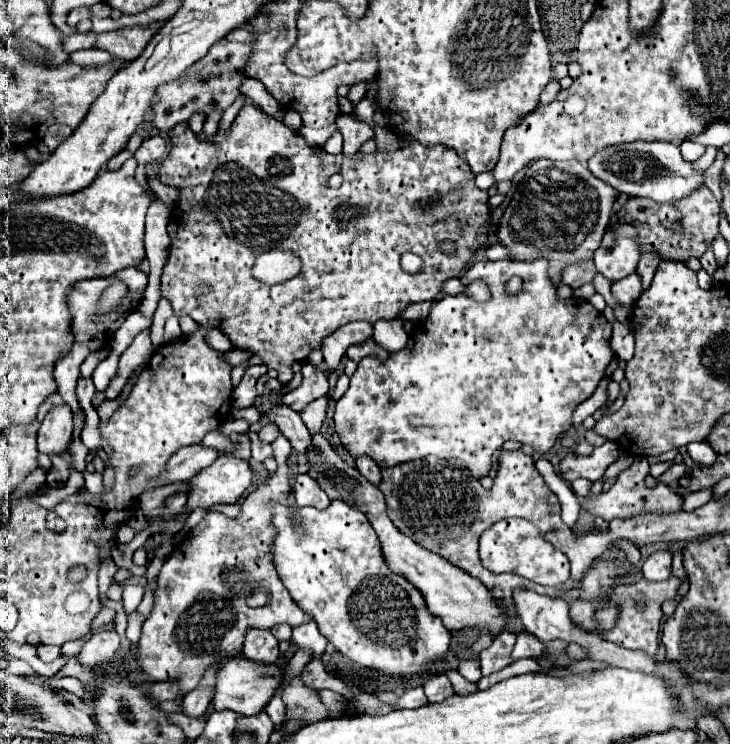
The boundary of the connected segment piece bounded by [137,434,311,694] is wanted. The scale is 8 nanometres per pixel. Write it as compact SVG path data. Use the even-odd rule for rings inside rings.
M279 434L271 446L279 468L271 480L245 498L241 516L231 520L221 512L209 512L173 550L159 572L155 606L143 624L137 662L153 680L179 682L183 694L199 684L205 666L209 668L211 664L241 654L249 628L267 630L283 622L299 626L311 620L311 614L301 610L291 598L271 562L271 538L275 538L275 528L271 526L271 506L267 506L267 502L291 506L291 474L287 460L293 452L283 434ZM255 586L269 588L269 606L247 606L247 596Z

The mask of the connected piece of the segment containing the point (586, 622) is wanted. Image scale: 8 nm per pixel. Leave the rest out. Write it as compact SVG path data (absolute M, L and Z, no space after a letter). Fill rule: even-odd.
M575 600L575 602L571 602L569 614L571 614L571 620L575 624L579 624L579 626L591 630L591 632L595 632L597 630L597 622L593 620L593 610L595 610L595 606L591 602Z

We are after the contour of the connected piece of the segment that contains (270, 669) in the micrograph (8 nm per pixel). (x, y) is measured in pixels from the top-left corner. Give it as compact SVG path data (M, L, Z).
M247 658L227 660L217 674L217 688L213 696L215 710L233 710L237 714L259 714L269 700L275 696L275 690L283 682L283 668L277 664L259 664Z

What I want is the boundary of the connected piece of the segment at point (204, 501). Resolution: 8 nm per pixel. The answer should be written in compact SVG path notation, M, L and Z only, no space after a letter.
M221 454L211 466L191 478L189 500L185 510L213 508L217 504L235 504L251 486L251 468L247 460L233 454Z

